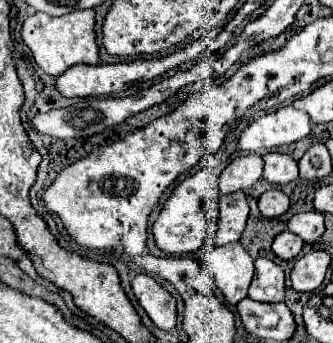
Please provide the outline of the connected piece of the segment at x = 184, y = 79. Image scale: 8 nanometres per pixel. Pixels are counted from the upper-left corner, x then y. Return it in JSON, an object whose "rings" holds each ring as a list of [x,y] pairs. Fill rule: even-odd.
{"rings":[[[198,63],[186,70],[186,72],[178,72],[154,86],[150,86],[148,90],[144,90],[140,96],[128,96],[128,98],[82,98],[78,102],[74,102],[72,106],[66,106],[66,108],[58,108],[58,110],[50,110],[50,112],[44,112],[44,114],[38,114],[32,118],[32,126],[36,128],[38,134],[44,134],[44,136],[52,136],[52,138],[84,138],[84,136],[92,136],[92,134],[98,134],[110,126],[116,126],[120,122],[124,122],[126,118],[142,112],[154,106],[154,104],[160,104],[164,102],[166,98],[170,98],[176,90],[180,90],[182,86],[186,84],[192,84],[198,80],[208,79],[210,77],[218,77],[218,74],[212,76],[212,66],[210,64]]]}

